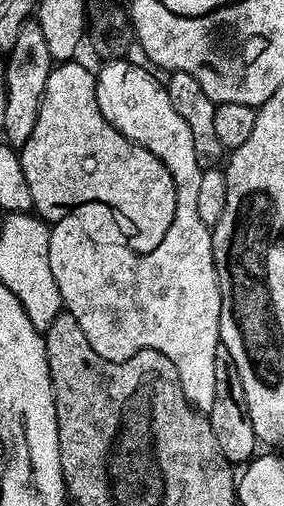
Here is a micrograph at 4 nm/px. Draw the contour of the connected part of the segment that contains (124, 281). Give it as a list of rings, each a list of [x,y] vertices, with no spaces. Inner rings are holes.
[[[108,60],[103,63],[104,66],[98,70],[96,74],[96,95],[98,96],[98,104],[102,108],[102,112],[106,116],[106,120],[114,128],[118,128],[118,132],[122,132],[122,136],[126,136],[132,142],[137,142],[142,148],[146,148],[146,152],[150,152],[154,156],[158,156],[158,160],[162,160],[162,164],[166,164],[166,172],[170,172],[170,176],[174,180],[174,188],[176,189],[176,207],[174,208],[174,220],[170,224],[170,232],[166,232],[166,236],[162,236],[162,244],[158,244],[158,248],[154,248],[149,254],[138,254],[135,250],[129,250],[123,241],[116,242],[99,242],[94,235],[88,234],[88,230],[84,227],[84,222],[80,218],[75,218],[75,213],[65,213],[63,218],[57,222],[51,223],[50,226],[50,272],[54,272],[54,280],[58,284],[58,292],[64,301],[63,309],[74,316],[74,320],[78,320],[78,328],[82,328],[86,340],[90,340],[90,348],[94,348],[94,352],[98,352],[98,356],[102,356],[111,362],[124,362],[130,356],[134,356],[139,350],[157,350],[162,352],[162,356],[166,356],[166,360],[170,360],[170,364],[174,364],[174,368],[178,368],[178,380],[182,384],[182,392],[186,396],[186,400],[193,409],[208,412],[214,403],[214,358],[215,350],[220,345],[220,309],[222,308],[222,296],[218,288],[218,276],[214,268],[214,252],[212,251],[212,231],[206,224],[202,224],[202,220],[198,213],[198,191],[200,181],[202,180],[202,170],[198,164],[198,156],[194,156],[194,139],[190,137],[190,128],[186,128],[186,120],[182,120],[182,116],[178,116],[174,104],[170,104],[170,96],[168,95],[168,87],[163,81],[160,82],[154,76],[152,70],[144,70],[142,67],[135,67],[134,64],[125,60]]]

